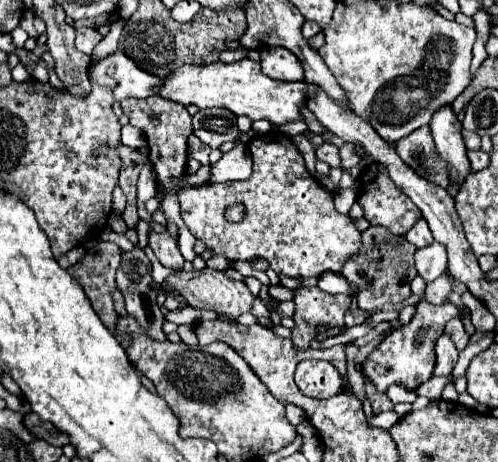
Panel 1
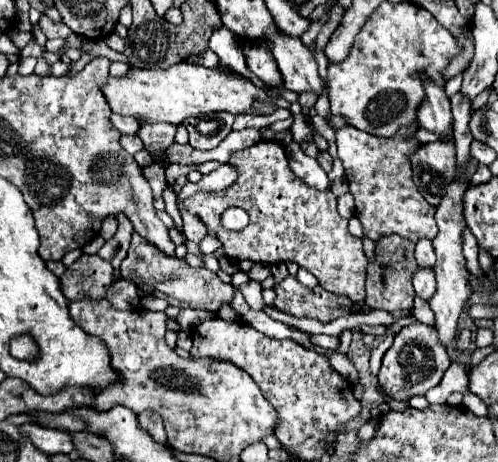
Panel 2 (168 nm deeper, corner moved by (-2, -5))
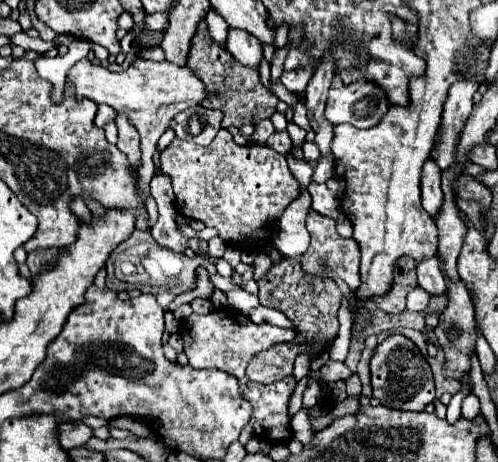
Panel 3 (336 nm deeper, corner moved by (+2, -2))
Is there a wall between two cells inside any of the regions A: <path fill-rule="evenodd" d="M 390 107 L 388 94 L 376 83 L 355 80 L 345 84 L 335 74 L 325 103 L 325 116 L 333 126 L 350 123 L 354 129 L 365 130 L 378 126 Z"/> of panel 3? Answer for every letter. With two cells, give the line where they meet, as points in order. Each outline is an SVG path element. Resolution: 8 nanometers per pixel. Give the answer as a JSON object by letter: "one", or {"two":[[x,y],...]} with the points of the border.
{"A":"one"}

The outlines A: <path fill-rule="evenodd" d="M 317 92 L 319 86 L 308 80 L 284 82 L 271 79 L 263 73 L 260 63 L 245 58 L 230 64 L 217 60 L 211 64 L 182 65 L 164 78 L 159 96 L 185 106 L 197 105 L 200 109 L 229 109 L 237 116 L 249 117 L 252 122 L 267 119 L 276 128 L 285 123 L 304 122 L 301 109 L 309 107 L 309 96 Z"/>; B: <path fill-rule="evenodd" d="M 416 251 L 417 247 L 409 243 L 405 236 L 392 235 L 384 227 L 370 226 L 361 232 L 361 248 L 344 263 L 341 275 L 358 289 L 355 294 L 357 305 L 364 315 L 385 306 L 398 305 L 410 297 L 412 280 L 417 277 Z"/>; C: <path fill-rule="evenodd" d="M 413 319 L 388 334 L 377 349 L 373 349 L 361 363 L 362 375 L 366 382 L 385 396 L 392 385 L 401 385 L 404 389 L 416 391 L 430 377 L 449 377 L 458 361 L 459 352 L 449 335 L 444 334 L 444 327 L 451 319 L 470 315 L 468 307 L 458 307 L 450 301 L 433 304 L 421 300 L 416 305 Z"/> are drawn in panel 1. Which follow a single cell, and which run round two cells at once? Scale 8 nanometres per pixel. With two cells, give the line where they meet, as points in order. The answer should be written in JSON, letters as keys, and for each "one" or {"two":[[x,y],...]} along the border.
{"A":"one","B":"one","C":{"two":[[443,334],[434,344],[435,360],[432,370],[433,375]]}}

